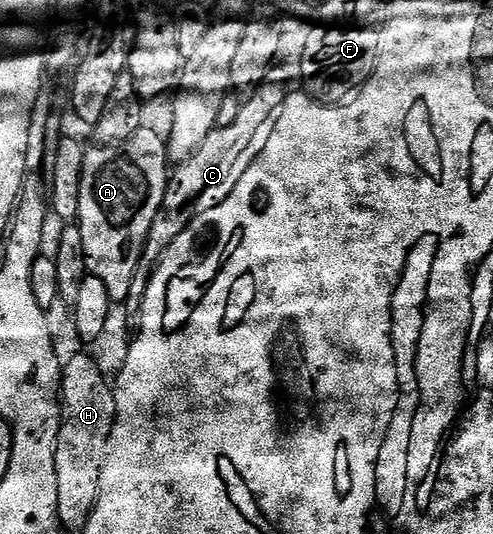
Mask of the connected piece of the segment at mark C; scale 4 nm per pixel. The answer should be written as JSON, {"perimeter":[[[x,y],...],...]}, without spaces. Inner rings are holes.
{"perimeter":[[[269,80],[263,86],[257,86],[251,91],[248,103],[243,103],[238,112],[238,120],[230,124],[230,128],[215,129],[198,148],[198,152],[184,162],[180,170],[168,179],[168,191],[164,197],[164,207],[158,216],[154,216],[154,224],[150,228],[150,236],[144,245],[144,257],[140,259],[138,268],[134,272],[134,284],[130,284],[130,296],[126,303],[126,309],[132,316],[139,315],[140,305],[146,296],[148,281],[160,264],[161,258],[182,236],[182,232],[191,227],[194,220],[201,218],[210,208],[218,208],[234,192],[238,180],[242,180],[246,168],[258,160],[262,148],[266,148],[266,140],[270,140],[272,126],[276,123],[276,117],[284,106],[286,90],[283,90],[275,80]]]}

